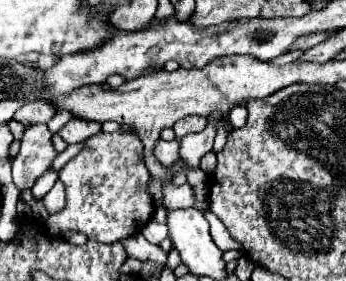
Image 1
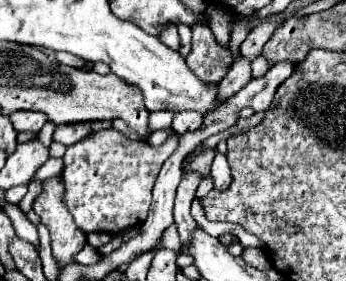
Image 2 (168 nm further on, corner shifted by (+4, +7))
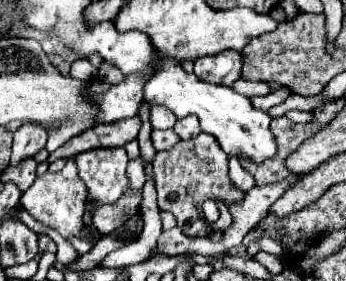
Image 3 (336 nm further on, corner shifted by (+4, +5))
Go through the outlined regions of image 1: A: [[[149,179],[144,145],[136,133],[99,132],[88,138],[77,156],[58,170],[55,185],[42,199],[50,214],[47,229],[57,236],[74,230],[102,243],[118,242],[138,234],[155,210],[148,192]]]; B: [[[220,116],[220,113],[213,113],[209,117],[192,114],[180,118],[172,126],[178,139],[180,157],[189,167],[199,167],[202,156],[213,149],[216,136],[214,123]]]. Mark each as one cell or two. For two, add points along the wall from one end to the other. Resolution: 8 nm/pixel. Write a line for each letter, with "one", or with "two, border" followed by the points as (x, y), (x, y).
A: two, border (57, 179), (63, 184), (66, 201), (62, 209), (50, 215)
B: two, border (207, 117), (207, 123), (203, 129), (187, 133), (178, 139)

